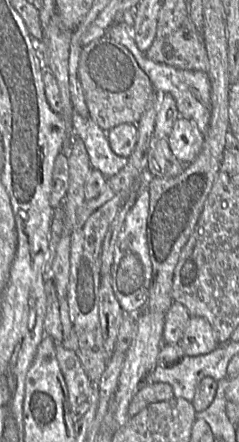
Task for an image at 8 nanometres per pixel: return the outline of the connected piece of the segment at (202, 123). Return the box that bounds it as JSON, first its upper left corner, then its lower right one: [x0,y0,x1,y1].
[106,21,211,134]

